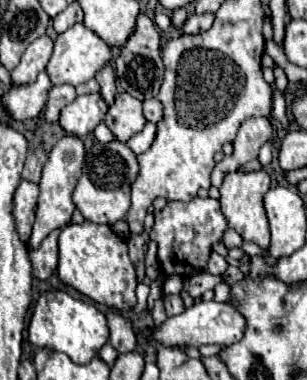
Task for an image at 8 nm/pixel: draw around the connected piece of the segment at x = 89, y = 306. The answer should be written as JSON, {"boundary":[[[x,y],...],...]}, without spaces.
{"boundary":[[[67,290],[43,292],[33,308],[31,322],[27,326],[29,342],[37,348],[51,348],[67,354],[75,364],[87,364],[97,356],[97,350],[107,342],[109,328],[105,314],[97,310],[93,302],[85,302]]]}

